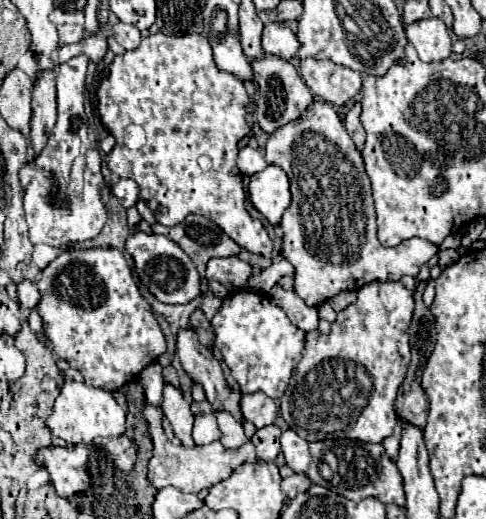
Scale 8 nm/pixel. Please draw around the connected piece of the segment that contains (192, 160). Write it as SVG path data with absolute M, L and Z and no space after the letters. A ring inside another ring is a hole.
M163 33L149 35L133 51L115 55L109 65L109 75L97 89L97 111L103 125L117 139L109 153L107 167L119 177L129 177L139 185L139 197L153 209L155 219L161 225L173 227L181 223L189 213L203 215L215 221L237 245L251 253L271 257L273 239L269 239L263 223L251 217L245 209L243 177L237 169L239 139L251 133L247 125L247 91L239 79L229 73L221 73L213 61L211 45L203 35L171 37ZM129 125L141 125L147 141L141 149L129 149L125 145L125 129Z

